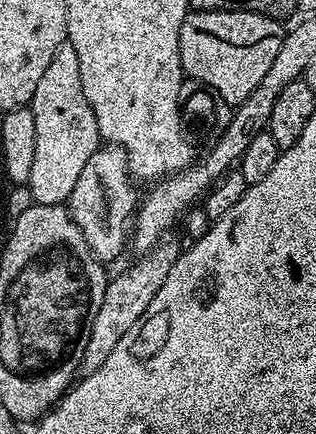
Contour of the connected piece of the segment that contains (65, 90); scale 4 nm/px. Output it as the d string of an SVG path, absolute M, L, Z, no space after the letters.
M68 41L59 49L55 49L55 57L51 57L51 65L47 65L33 94L31 110L35 117L35 157L31 160L31 177L27 186L31 189L34 203L64 204L69 198L71 189L75 189L75 181L79 181L80 175L83 174L83 168L87 166L91 153L95 153L103 143L99 125L95 121L95 113L91 105L87 105L87 97L83 97L83 81L79 77L79 57L75 57L75 49Z

